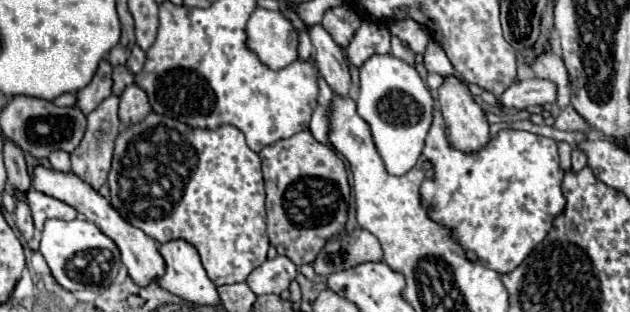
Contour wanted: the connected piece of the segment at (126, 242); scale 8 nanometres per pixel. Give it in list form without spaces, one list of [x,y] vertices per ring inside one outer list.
[[[42,164],[34,166],[32,170],[32,188],[36,192],[42,192],[46,196],[52,196],[56,200],[62,200],[66,204],[70,204],[72,208],[76,208],[80,214],[86,216],[86,220],[90,220],[92,224],[96,224],[108,238],[112,238],[120,250],[120,258],[124,262],[124,266],[128,268],[130,278],[138,284],[138,286],[146,286],[152,280],[156,280],[158,276],[164,274],[164,260],[160,256],[160,252],[156,252],[158,242],[152,240],[150,236],[146,236],[144,232],[140,232],[140,228],[134,228],[132,224],[128,224],[110,204],[110,200],[106,200],[102,194],[98,194],[98,190],[94,190],[88,182],[80,180],[74,172],[58,172],[54,168],[46,168]]]

